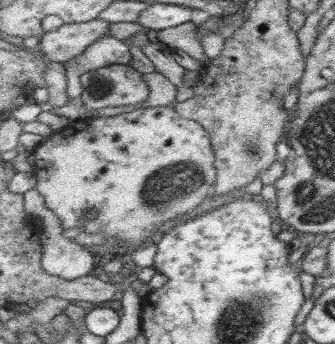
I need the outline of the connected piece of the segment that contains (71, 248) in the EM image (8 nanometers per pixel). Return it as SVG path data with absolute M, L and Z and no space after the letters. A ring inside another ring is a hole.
M37 189L27 191L24 194L24 205L26 205L27 215L40 216L44 222L43 239L46 244L45 254L43 255L43 266L45 270L54 275L62 275L66 279L78 279L79 277L88 276L88 273L94 269L100 257L94 257L89 249L78 245L74 240L66 237L66 228L62 224L62 220L56 216L56 212L52 211L46 204L46 198Z

